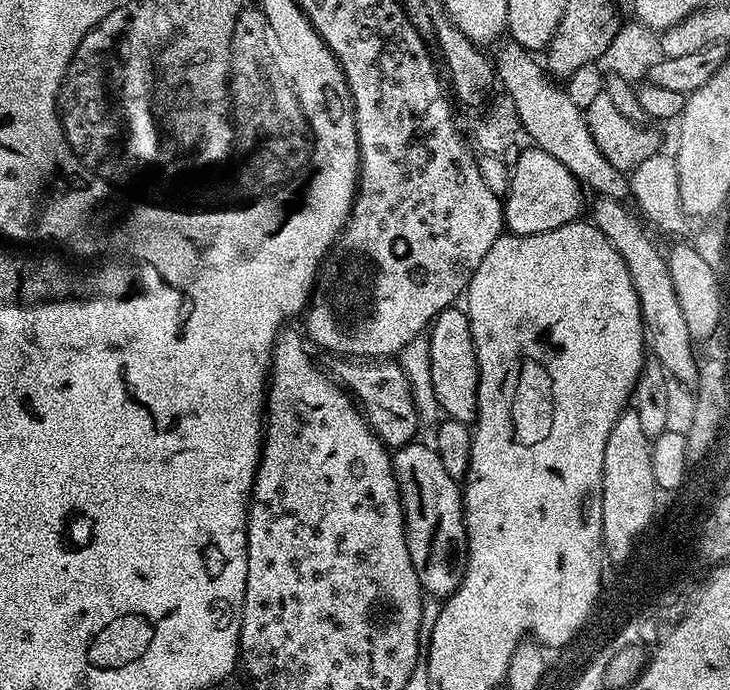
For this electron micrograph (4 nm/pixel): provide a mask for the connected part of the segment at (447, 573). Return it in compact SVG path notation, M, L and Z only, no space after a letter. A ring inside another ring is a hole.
M413 442L393 453L392 469L403 502L404 529L410 560L421 588L429 597L447 599L462 579L458 552L467 545L463 489L450 477L442 458L431 445Z

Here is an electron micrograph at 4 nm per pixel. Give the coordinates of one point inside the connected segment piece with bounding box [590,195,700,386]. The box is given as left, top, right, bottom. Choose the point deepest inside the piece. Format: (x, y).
(670, 341)

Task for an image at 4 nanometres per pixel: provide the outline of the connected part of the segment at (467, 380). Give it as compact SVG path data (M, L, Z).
M460 306L443 308L427 329L426 339L430 350L430 382L434 382L434 398L438 398L441 413L449 420L471 425L478 406L478 358L467 311Z

